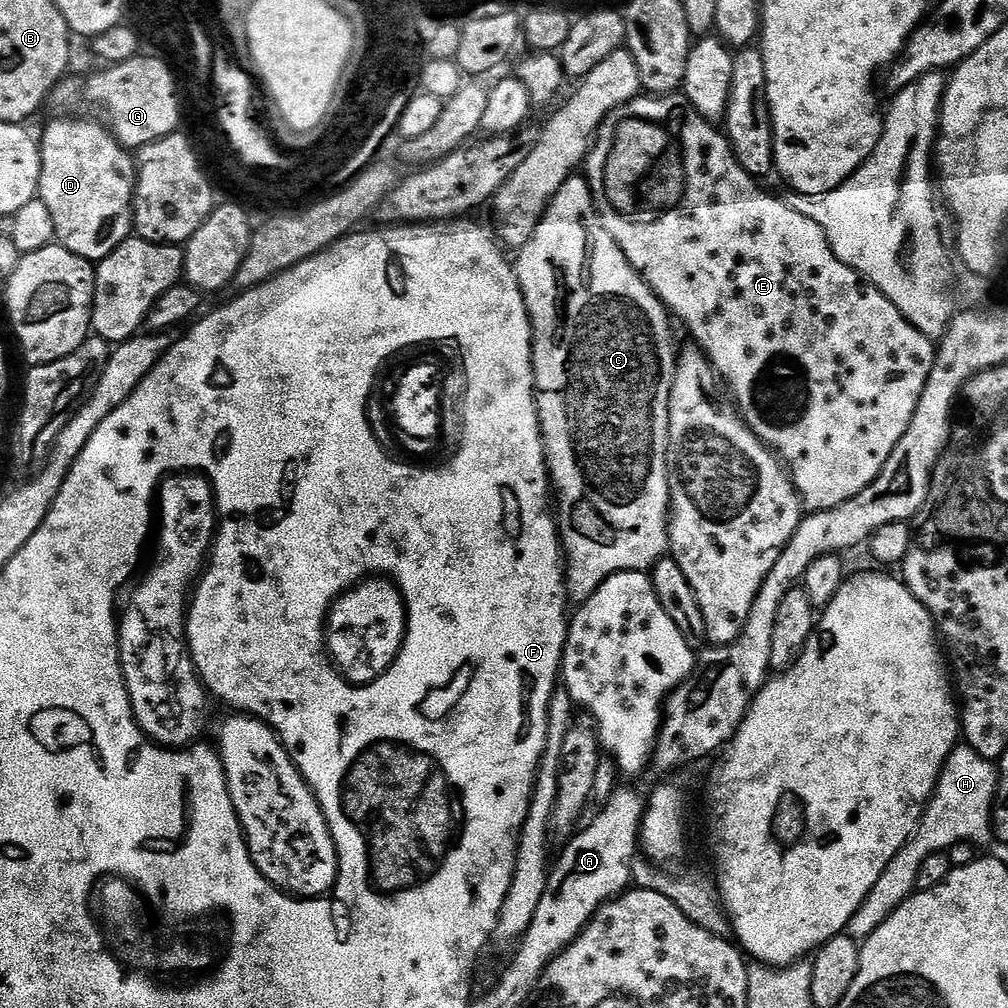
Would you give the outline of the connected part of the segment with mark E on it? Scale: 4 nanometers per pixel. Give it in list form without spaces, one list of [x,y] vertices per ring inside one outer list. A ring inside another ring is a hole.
[[[641,94],[628,104],[622,105],[620,108],[614,109],[600,125],[595,137],[594,143],[590,148],[590,155],[586,160],[586,179],[592,187],[592,200],[596,203],[596,213],[600,215],[600,222],[610,234],[610,238],[614,238],[614,242],[618,242],[618,246],[622,250],[622,254],[632,263],[634,270],[644,277],[647,284],[654,290],[654,294],[660,297],[660,301],[664,303],[665,308],[677,321],[688,327],[688,332],[693,336],[695,343],[701,352],[708,357],[716,373],[719,374],[721,381],[730,389],[731,395],[734,397],[734,403],[740,409],[740,415],[750,426],[750,430],[754,433],[762,443],[768,445],[781,461],[786,465],[796,487],[796,493],[800,495],[800,503],[808,512],[821,512],[822,510],[830,510],[834,506],[838,506],[842,502],[846,502],[850,498],[854,498],[862,490],[866,490],[866,486],[870,486],[870,482],[874,482],[874,478],[880,476],[880,471],[885,462],[890,458],[890,454],[894,450],[894,446],[898,446],[898,442],[902,438],[902,434],[906,434],[906,430],[910,426],[910,422],[916,413],[918,402],[922,398],[922,390],[926,386],[926,378],[930,378],[930,370],[932,363],[936,360],[936,348],[933,341],[917,330],[907,318],[898,310],[898,306],[894,306],[894,302],[890,302],[890,298],[886,298],[886,294],[882,294],[882,290],[878,290],[873,284],[869,284],[863,276],[860,276],[850,266],[846,266],[846,262],[842,262],[834,254],[834,250],[830,246],[830,242],[826,238],[826,234],[822,230],[822,226],[818,226],[818,222],[814,222],[810,218],[806,218],[806,214],[798,214],[798,210],[794,210],[787,199],[779,200],[776,196],[771,196],[768,192],[763,192],[759,188],[757,181],[746,170],[742,170],[742,166],[738,162],[738,158],[732,152],[732,145],[729,144],[727,135],[713,121],[702,118],[688,103],[688,97],[683,94]]]

